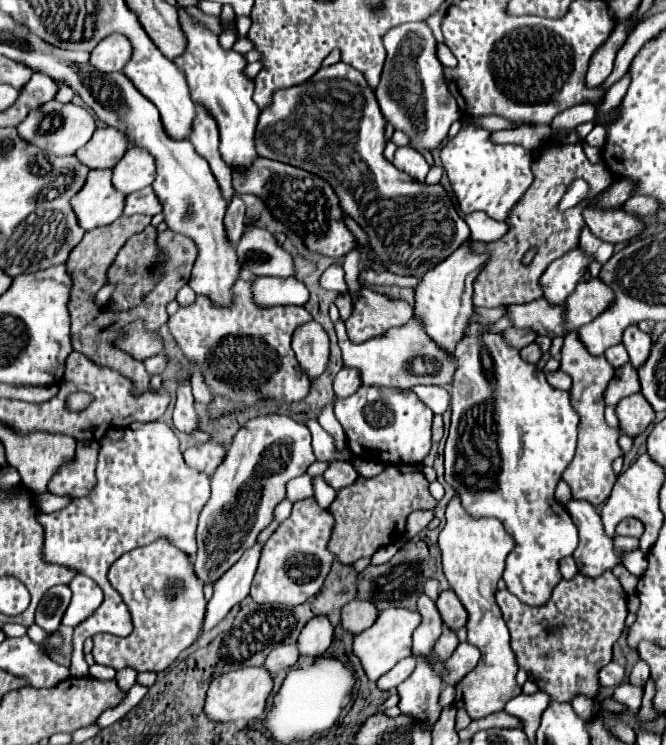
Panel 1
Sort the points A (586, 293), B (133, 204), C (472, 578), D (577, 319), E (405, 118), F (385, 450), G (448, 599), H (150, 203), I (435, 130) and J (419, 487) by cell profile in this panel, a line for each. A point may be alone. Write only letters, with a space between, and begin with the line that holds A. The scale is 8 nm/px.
A D
B H
C
E I
F
G
J

